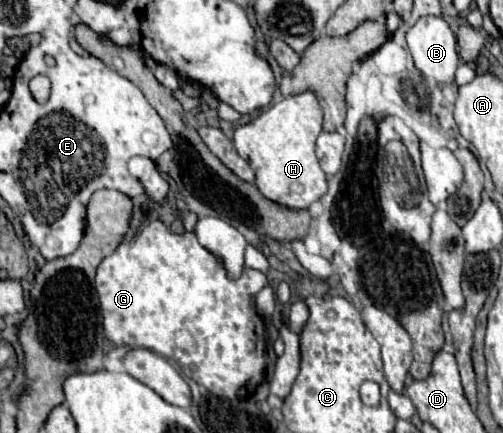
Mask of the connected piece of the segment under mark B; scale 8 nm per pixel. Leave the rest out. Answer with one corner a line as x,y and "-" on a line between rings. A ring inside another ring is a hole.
421,17
409,31
407,31
407,47
413,57
415,67
423,73
425,79
435,81
435,83
453,83
455,79
455,69
459,63
457,55
457,37
451,31
449,23
443,17

